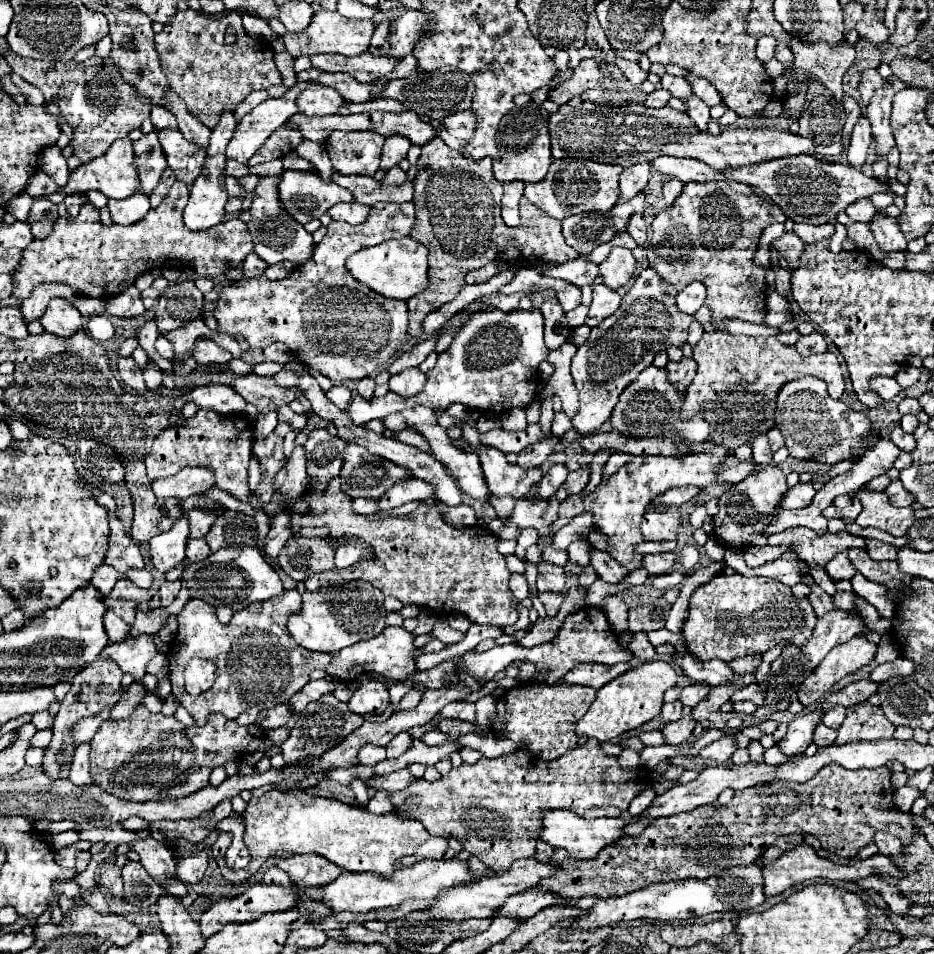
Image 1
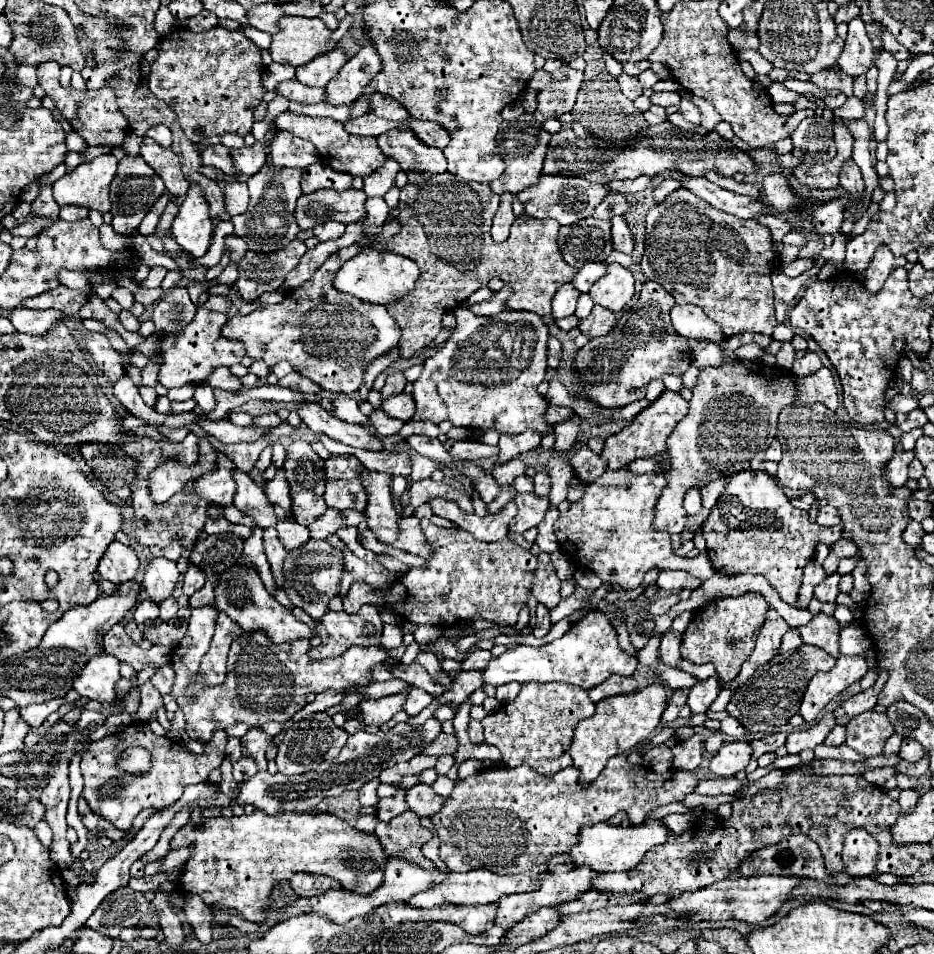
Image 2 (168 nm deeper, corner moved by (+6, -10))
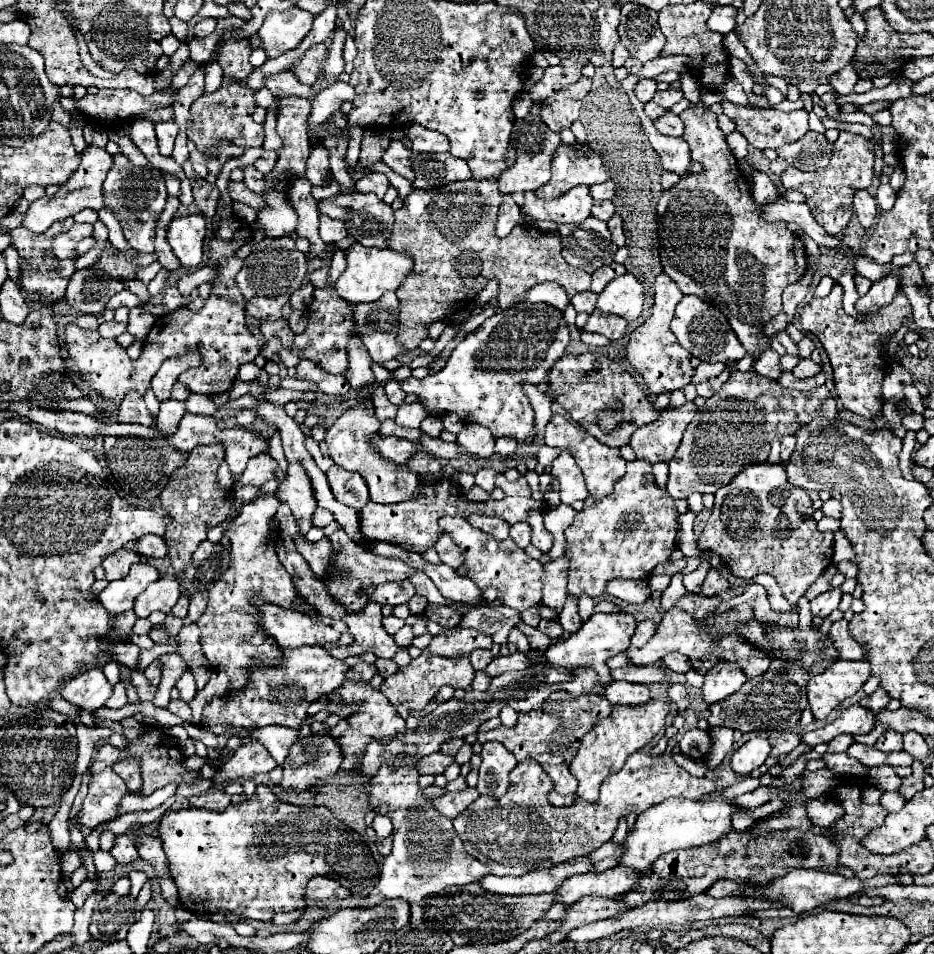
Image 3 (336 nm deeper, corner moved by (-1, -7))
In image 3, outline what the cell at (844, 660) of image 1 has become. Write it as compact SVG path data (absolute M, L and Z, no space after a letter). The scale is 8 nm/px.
M837 660L825 672L813 676L807 682L807 698L813 716L825 720L833 708L837 708L843 700L851 698L869 678L869 664Z

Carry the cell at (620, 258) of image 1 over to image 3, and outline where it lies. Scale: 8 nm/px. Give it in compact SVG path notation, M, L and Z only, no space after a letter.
M633 274L611 280L597 298L597 308L605 314L615 314L633 322L641 316L643 308L643 286Z

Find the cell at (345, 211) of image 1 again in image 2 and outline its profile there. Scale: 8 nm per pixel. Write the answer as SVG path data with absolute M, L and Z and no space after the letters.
M322 223L322 225L316 225L314 227L314 235L320 239L320 241L328 241L328 239L338 239L344 235L344 229L346 225L344 223Z

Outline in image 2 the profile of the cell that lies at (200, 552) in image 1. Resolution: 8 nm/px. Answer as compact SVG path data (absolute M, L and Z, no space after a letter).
M190 565L188 571L186 571L186 575L184 575L184 587L182 589L190 597L194 591L198 591L204 585L204 581L206 581L204 571L198 565Z

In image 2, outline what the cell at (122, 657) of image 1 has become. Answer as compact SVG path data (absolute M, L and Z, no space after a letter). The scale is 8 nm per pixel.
M98 655L90 659L80 677L74 681L74 689L96 701L112 701L112 689L120 681L120 661L114 655Z

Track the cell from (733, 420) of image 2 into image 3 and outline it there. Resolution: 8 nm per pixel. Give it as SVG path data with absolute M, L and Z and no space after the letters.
M733 372L721 390L707 398L705 410L699 410L687 426L679 450L669 462L667 492L673 498L687 498L691 492L714 494L717 488L729 484L741 468L765 462L773 438L797 434L801 426L815 418L833 420L835 416L837 404L827 386L813 392L791 392L755 372Z

